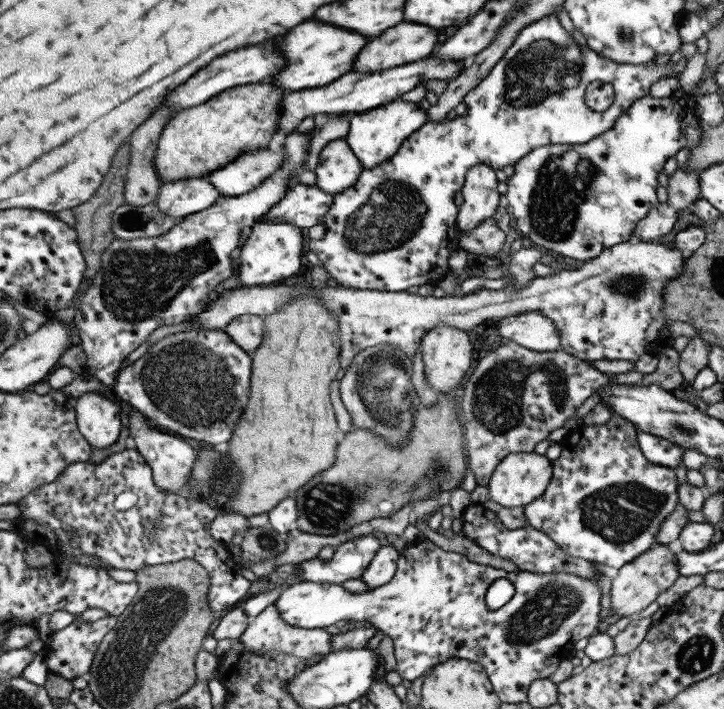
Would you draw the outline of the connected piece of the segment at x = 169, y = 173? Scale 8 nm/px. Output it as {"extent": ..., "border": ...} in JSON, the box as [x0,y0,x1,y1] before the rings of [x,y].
{"extent":[153,81,286,183],"border":[[[268,81],[229,88],[198,106],[179,110],[165,124],[158,139],[153,157],[157,177],[162,183],[202,177],[210,171],[234,162],[241,154],[262,151],[268,147],[271,137],[277,132],[281,120],[281,102],[286,92],[282,87]]]}

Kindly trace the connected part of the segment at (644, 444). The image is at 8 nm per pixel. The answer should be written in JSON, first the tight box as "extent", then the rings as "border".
{"extent":[637,430,685,470],"border":[[[638,430],[637,441],[639,442],[643,455],[654,464],[667,466],[672,470],[682,464],[682,457],[685,453],[683,448],[676,446],[659,436],[652,436],[647,432]]]}

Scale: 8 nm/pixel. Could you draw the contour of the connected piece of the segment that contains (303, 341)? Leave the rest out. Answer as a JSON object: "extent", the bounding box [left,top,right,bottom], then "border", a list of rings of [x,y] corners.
{"extent":[227,284,341,519],"border":[[[292,284],[293,295],[289,301],[279,308],[279,311],[263,316],[264,319],[264,334],[260,346],[254,351],[253,363],[251,368],[251,389],[250,389],[250,402],[232,434],[232,440],[228,444],[228,456],[230,460],[236,464],[236,468],[240,470],[239,475],[241,479],[238,481],[237,488],[234,487],[232,497],[230,496],[227,503],[228,511],[240,514],[247,519],[251,516],[268,515],[270,510],[274,510],[282,500],[290,498],[288,494],[292,490],[300,490],[300,486],[304,486],[304,482],[310,482],[312,477],[321,473],[323,470],[329,469],[334,464],[337,444],[338,442],[338,423],[335,417],[335,410],[331,401],[331,383],[335,380],[336,372],[340,370],[341,364],[339,363],[339,352],[341,349],[341,332],[339,331],[338,319],[323,305],[318,293],[311,289],[306,284]]]}

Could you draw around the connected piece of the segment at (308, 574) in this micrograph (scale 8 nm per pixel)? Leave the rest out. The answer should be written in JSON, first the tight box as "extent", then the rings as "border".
{"extent":[297,534,382,584],"border":[[[374,534],[358,535],[345,541],[334,549],[334,556],[328,562],[316,557],[298,563],[297,573],[303,580],[324,584],[360,579],[382,544]]]}

